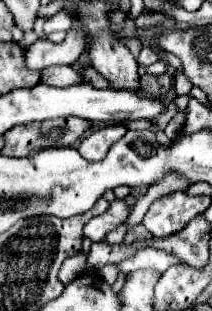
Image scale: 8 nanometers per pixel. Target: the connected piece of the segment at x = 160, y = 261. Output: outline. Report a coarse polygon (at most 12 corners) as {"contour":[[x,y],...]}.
{"contour":[[143,248],[135,256],[117,264],[119,272],[129,274],[139,268],[165,272],[173,264],[185,264],[181,258]]}

